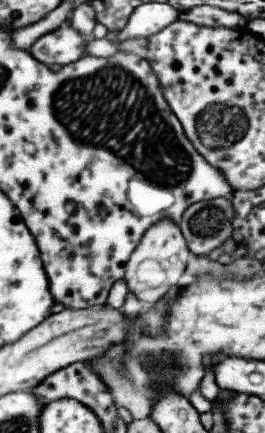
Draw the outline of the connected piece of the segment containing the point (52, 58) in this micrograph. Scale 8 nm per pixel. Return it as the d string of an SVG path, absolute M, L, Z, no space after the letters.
M60 26L41 36L27 51L42 64L60 64L63 67L84 56L85 40L71 26Z

